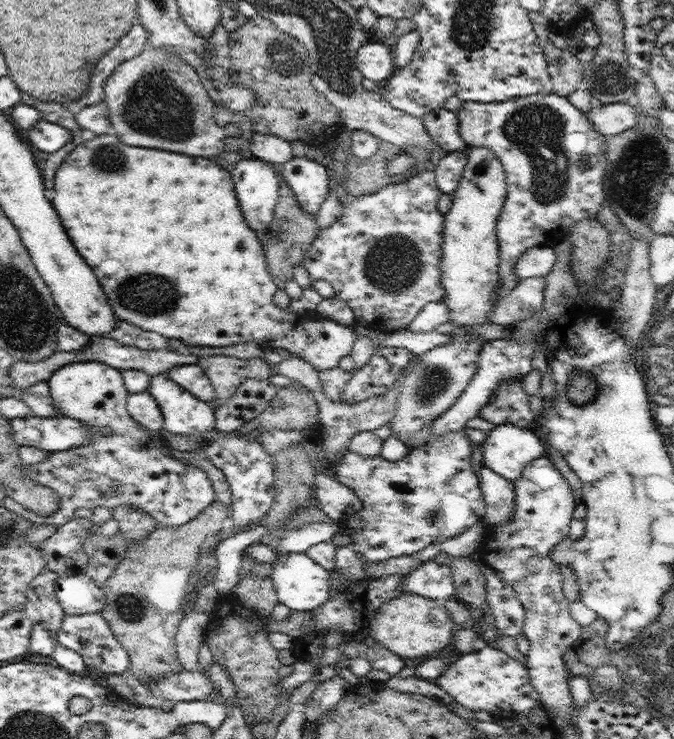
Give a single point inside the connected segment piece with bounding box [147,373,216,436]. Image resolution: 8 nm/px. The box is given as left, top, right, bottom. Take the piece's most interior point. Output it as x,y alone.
183,413

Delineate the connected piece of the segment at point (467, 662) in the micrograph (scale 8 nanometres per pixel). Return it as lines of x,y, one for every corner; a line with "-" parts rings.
486,645
481,650
470,653
461,653
458,660
434,682
456,703
474,713
487,711
494,719
520,719
540,700
540,695
529,678
527,666
494,645

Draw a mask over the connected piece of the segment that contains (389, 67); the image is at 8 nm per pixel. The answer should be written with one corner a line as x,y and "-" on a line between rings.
385,42
366,43
360,47
356,56
356,66
363,78
383,82
389,80
396,71
392,46

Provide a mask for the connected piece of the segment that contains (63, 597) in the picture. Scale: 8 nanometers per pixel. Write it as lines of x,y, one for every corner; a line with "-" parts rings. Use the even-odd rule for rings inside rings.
84,572
58,577
56,594
65,616
100,613
107,603
101,585

